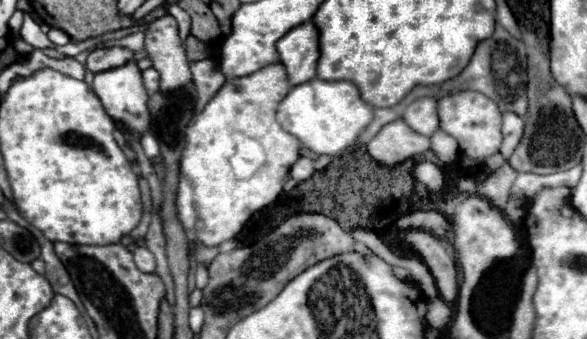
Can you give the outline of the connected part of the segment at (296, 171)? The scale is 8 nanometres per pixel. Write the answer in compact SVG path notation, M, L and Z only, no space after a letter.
M300 158L300 160L290 168L290 176L292 176L294 180L298 180L298 182L308 180L314 172L316 172L314 160L310 160L310 158Z

